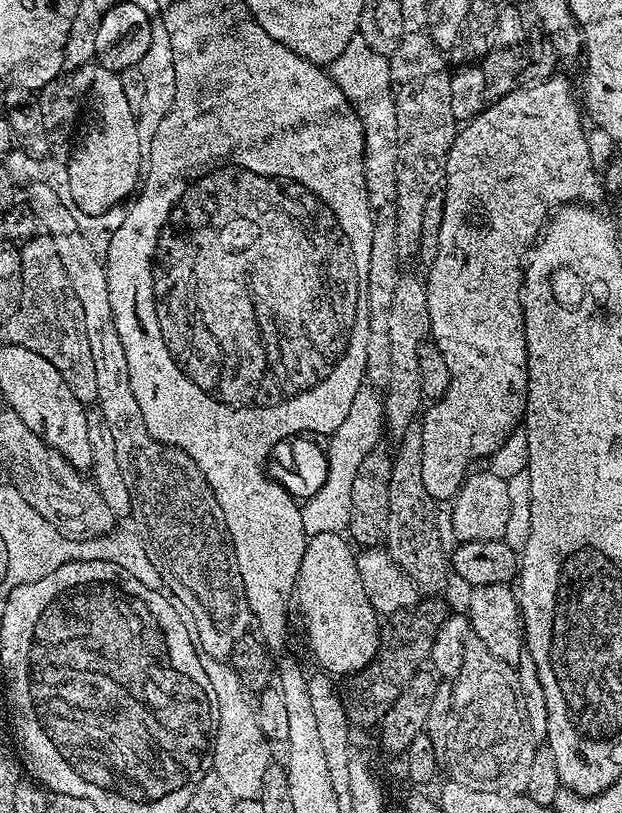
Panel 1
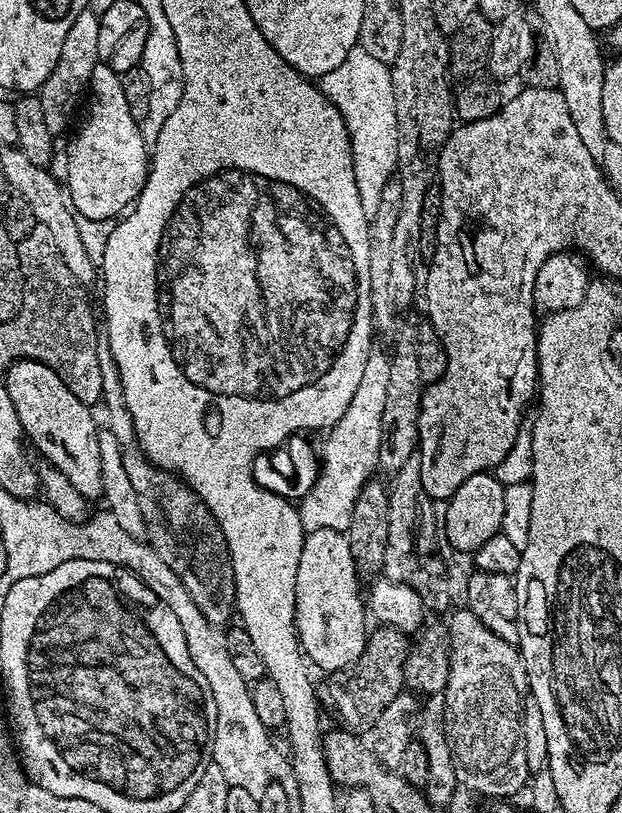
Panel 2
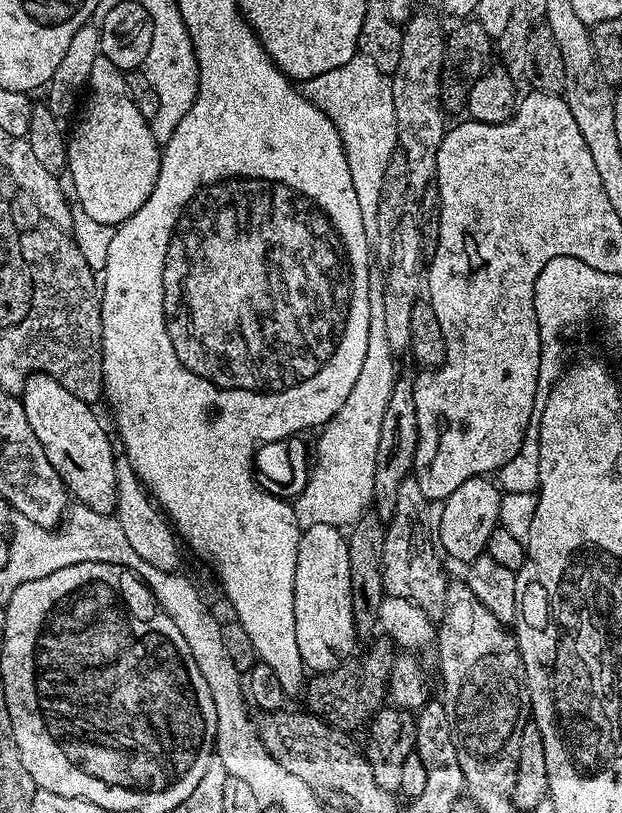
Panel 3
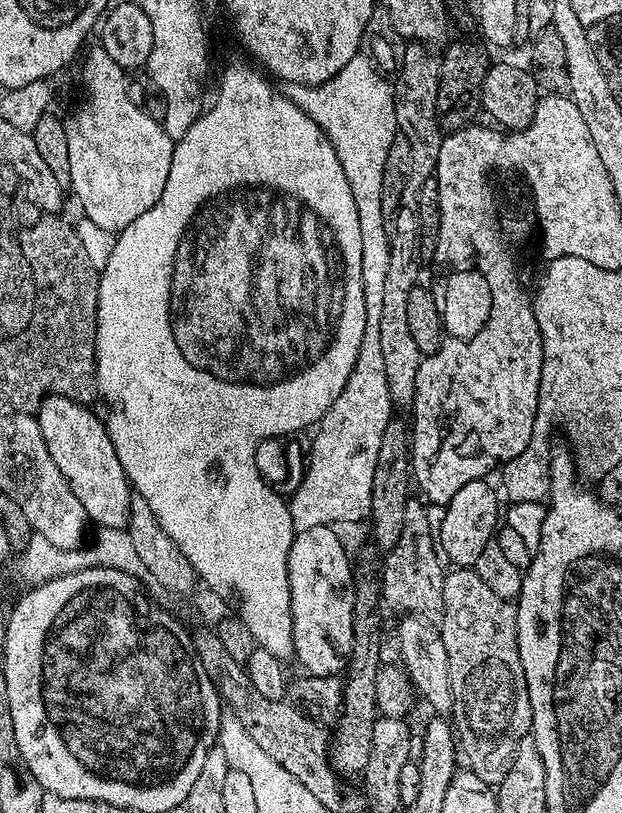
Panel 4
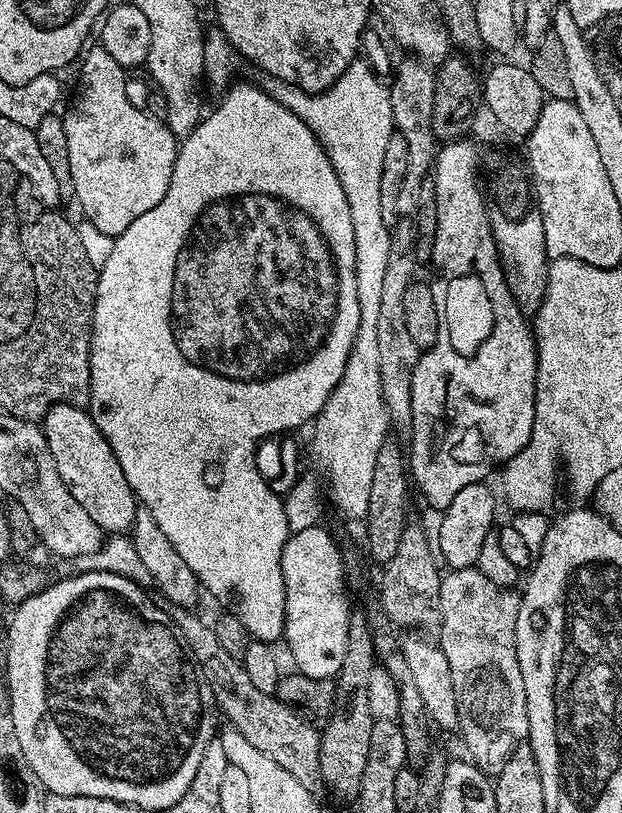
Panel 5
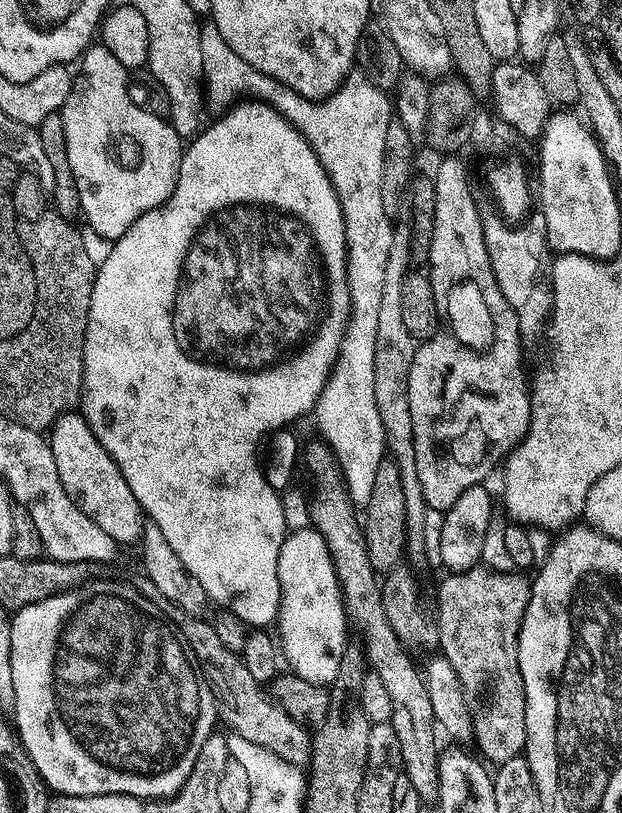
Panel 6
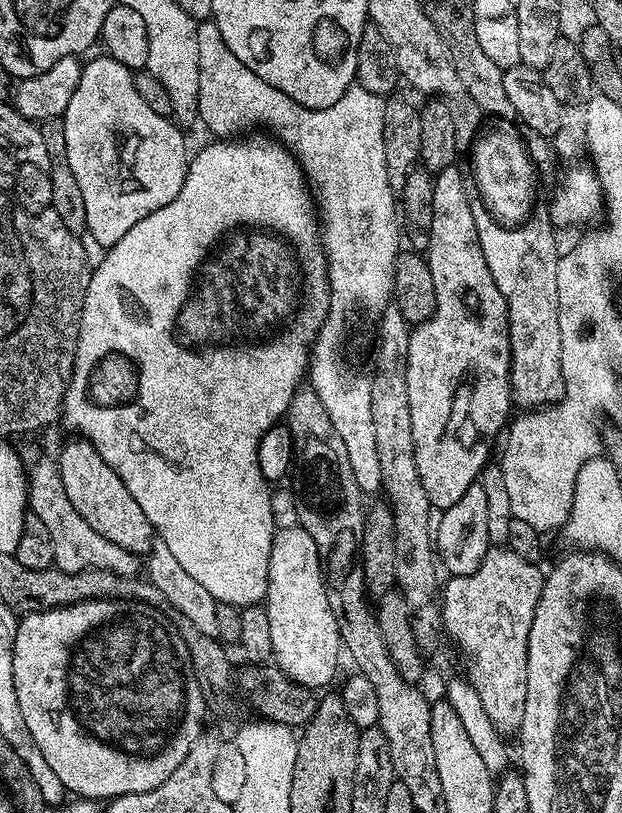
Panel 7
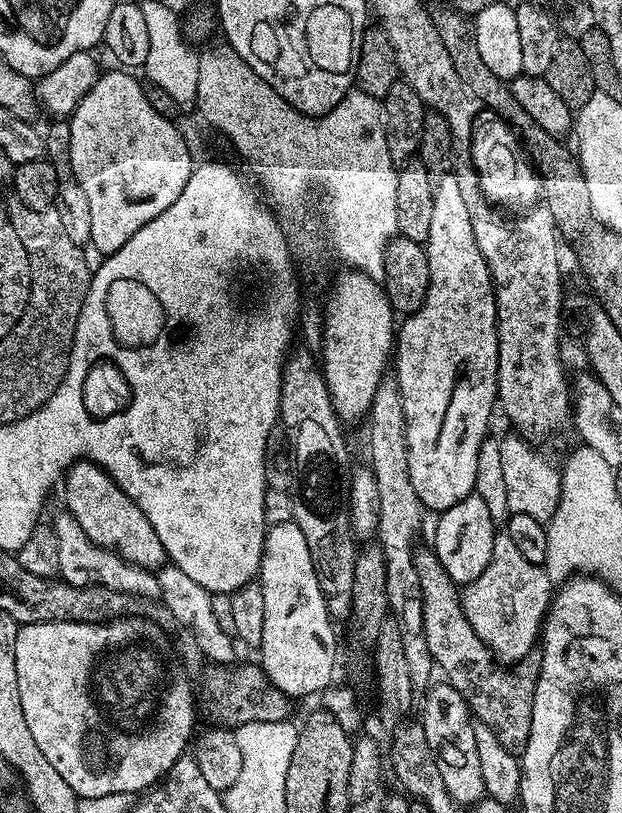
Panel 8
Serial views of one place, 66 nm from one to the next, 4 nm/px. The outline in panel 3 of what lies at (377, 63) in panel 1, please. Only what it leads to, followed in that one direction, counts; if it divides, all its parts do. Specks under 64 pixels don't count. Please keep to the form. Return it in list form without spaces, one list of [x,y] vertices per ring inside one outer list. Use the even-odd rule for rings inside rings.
[[[358,54],[350,58],[350,62],[334,70],[326,70],[326,74],[303,81],[298,91],[334,122],[350,166],[354,195],[362,209],[362,226],[368,237],[374,238],[378,234],[378,198],[382,198],[382,177],[386,175],[390,158],[398,151],[398,126],[389,73],[378,70],[368,56]]]

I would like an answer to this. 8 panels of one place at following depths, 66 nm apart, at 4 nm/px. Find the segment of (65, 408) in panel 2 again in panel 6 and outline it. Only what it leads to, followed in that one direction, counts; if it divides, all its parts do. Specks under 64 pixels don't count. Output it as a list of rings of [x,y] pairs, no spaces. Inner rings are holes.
[[[69,410],[63,416],[59,416],[50,429],[50,443],[54,454],[54,466],[58,466],[58,478],[62,478],[62,486],[66,486],[66,494],[70,494],[72,501],[91,520],[98,522],[98,526],[102,526],[102,530],[106,530],[106,534],[110,534],[110,538],[114,538],[117,544],[127,546],[127,544],[134,543],[135,540],[137,543],[144,534],[146,523],[144,512],[140,509],[138,498],[134,498],[129,484],[126,483],[126,478],[122,478],[122,470],[118,470],[106,446],[98,442],[98,438],[90,430],[83,415],[79,411]]]

